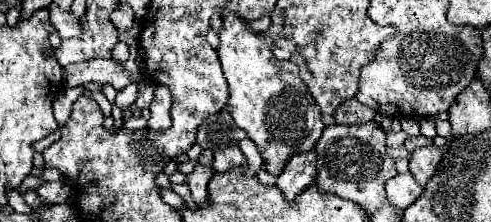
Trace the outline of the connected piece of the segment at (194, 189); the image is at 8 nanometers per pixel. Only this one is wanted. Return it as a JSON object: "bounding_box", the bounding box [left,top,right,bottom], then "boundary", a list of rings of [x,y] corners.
{"bounding_box":[187,164,213,204],"boundary":[[[197,164],[193,168],[191,174],[187,174],[187,186],[191,190],[191,196],[195,200],[195,204],[205,204],[207,202],[207,184],[213,176],[213,170],[209,166],[201,166]]]}

